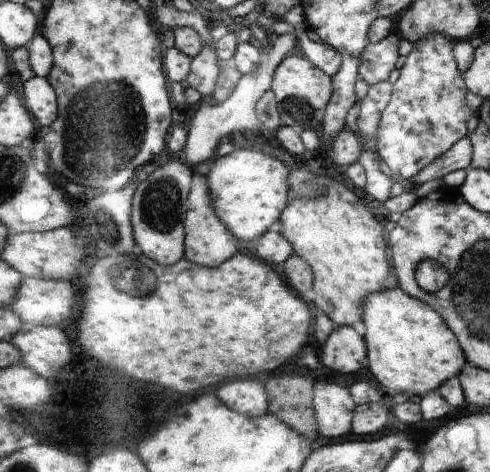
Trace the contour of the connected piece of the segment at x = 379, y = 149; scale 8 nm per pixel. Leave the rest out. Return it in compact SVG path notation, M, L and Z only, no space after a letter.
M432 33L419 41L413 43L412 51L407 55L404 67L400 69L400 76L393 83L393 91L390 102L382 111L379 128L377 132L376 152L382 162L392 170L392 179L398 178L412 180L414 175L428 167L430 163L436 162L445 154L450 147L456 146L464 136L466 120L470 118L472 110L466 104L466 85L462 84L462 74L458 72L456 57L453 55L452 40L444 35Z

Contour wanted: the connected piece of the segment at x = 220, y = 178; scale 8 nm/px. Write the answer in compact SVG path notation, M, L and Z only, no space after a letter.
M237 148L232 154L216 160L208 176L213 203L239 239L257 239L268 231L268 226L280 220L290 200L289 171L282 161L252 149Z

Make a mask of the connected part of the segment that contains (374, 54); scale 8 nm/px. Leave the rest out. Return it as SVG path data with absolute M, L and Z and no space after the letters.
M393 30L385 39L376 44L370 43L365 48L361 56L360 71L362 80L365 80L368 86L388 79L400 56L398 47L401 40L398 33Z

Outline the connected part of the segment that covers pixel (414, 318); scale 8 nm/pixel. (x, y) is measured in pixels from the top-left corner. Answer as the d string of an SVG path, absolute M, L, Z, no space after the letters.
M396 285L394 288L384 289L382 292L370 295L369 298L366 298L364 307L361 328L365 332L363 335L368 341L369 347L367 366L378 382L386 388L423 397L430 391L436 391L442 383L448 382L448 378L452 379L454 375L460 374L462 366L467 362L465 351L441 313L430 308L429 304L416 297L411 297Z

